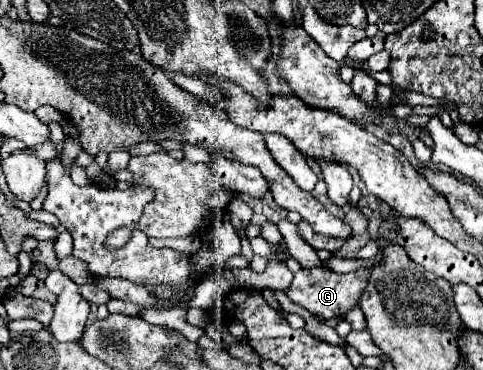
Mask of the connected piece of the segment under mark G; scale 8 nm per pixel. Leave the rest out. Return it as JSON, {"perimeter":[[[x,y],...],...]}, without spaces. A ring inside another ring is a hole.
{"perimeter":[[[315,267],[315,269],[301,269],[299,273],[295,273],[291,285],[285,289],[285,295],[299,307],[307,309],[309,313],[313,313],[315,317],[321,319],[331,319],[331,317],[339,317],[343,319],[347,311],[351,311],[357,303],[359,297],[363,293],[363,289],[367,287],[367,267],[361,267],[357,271],[351,273],[335,273],[329,267]]]}

